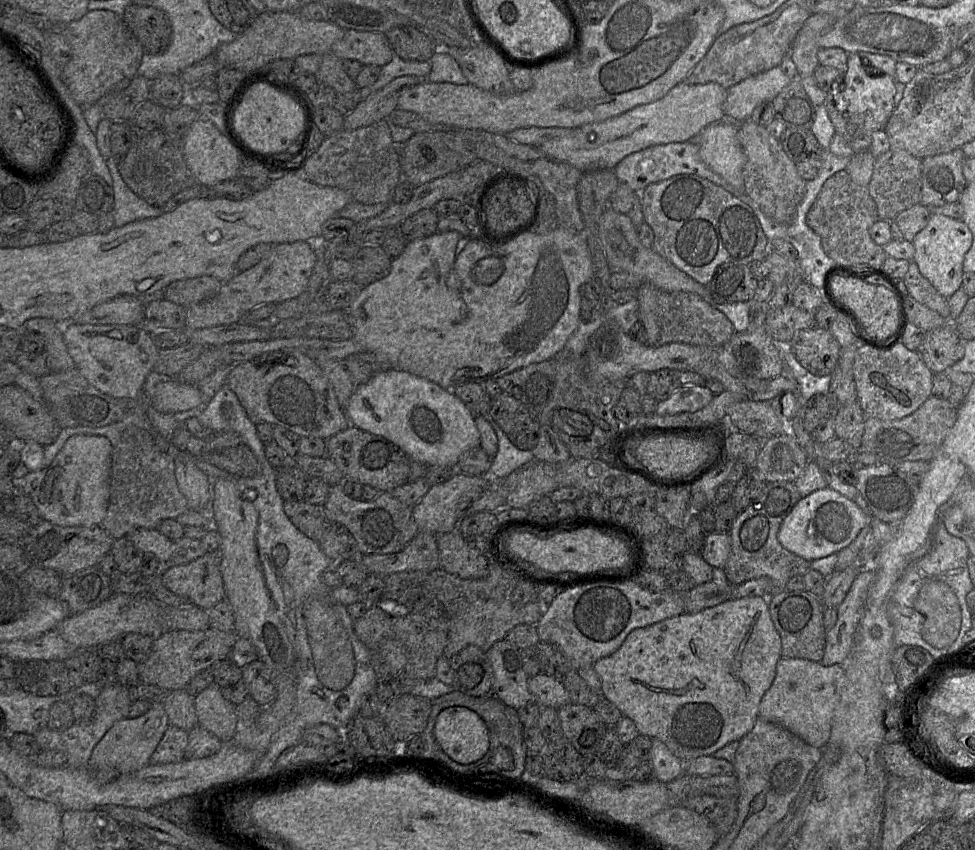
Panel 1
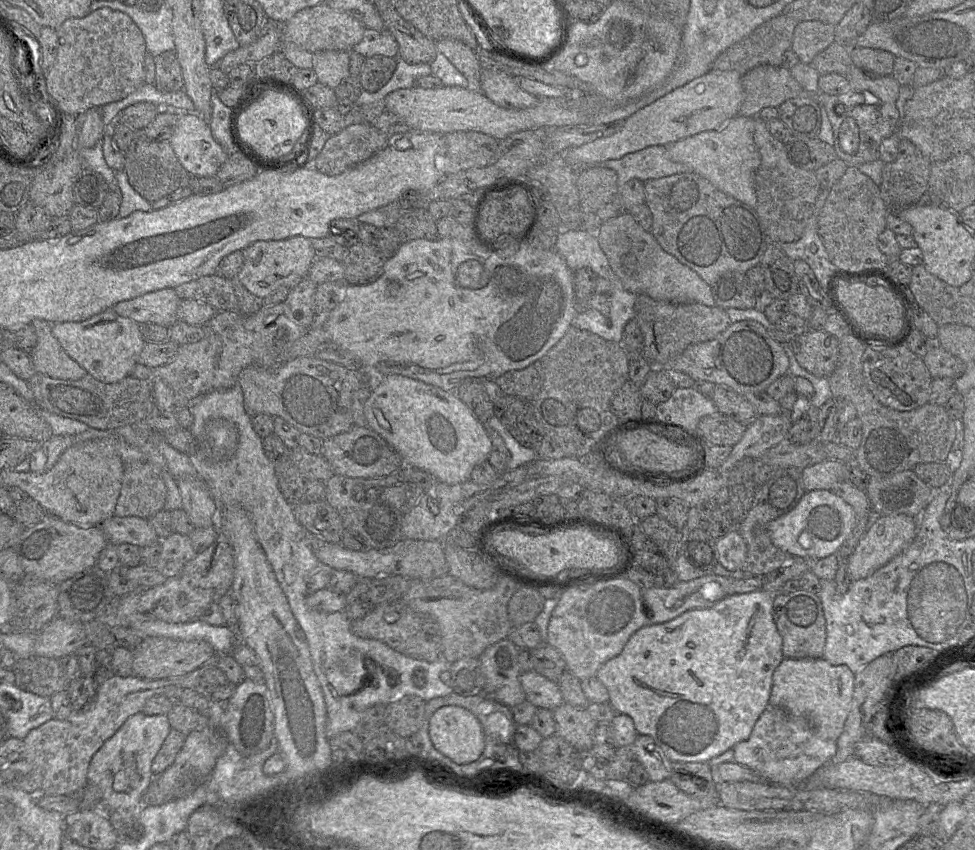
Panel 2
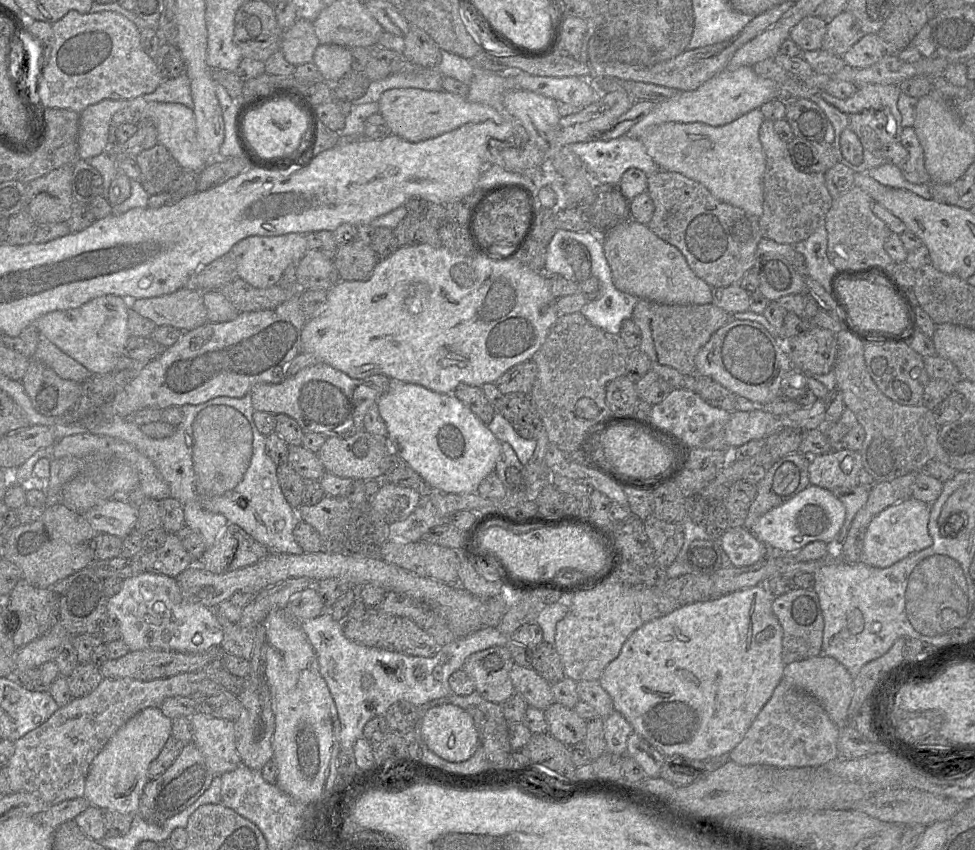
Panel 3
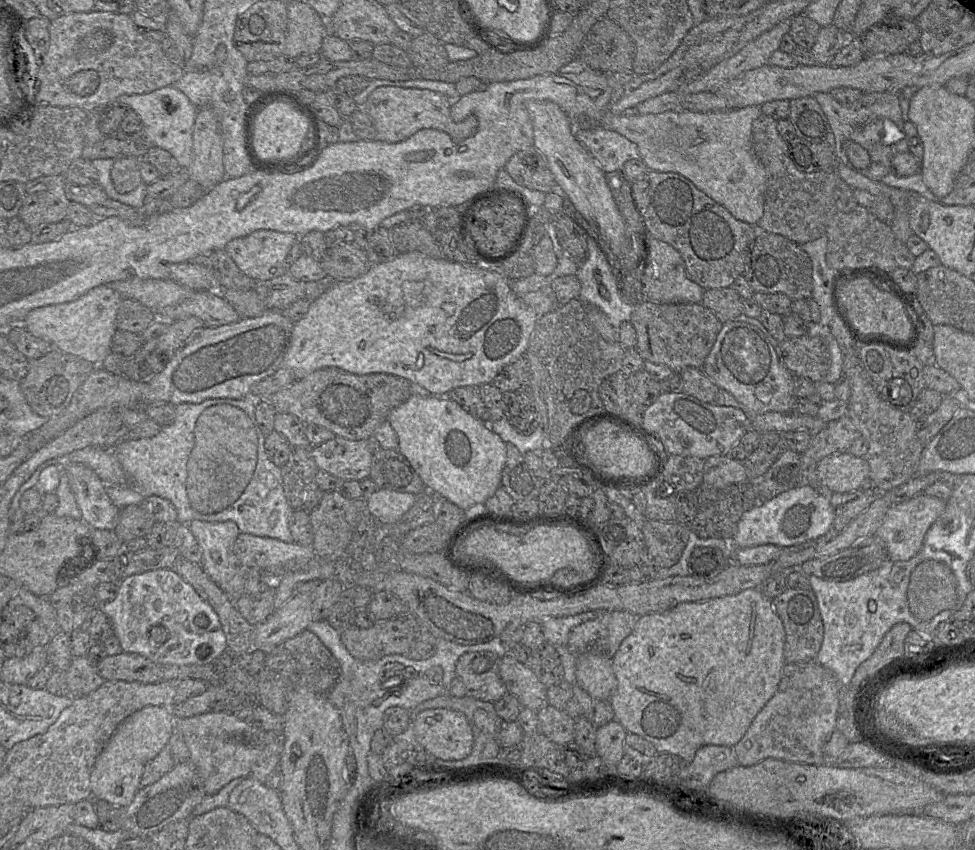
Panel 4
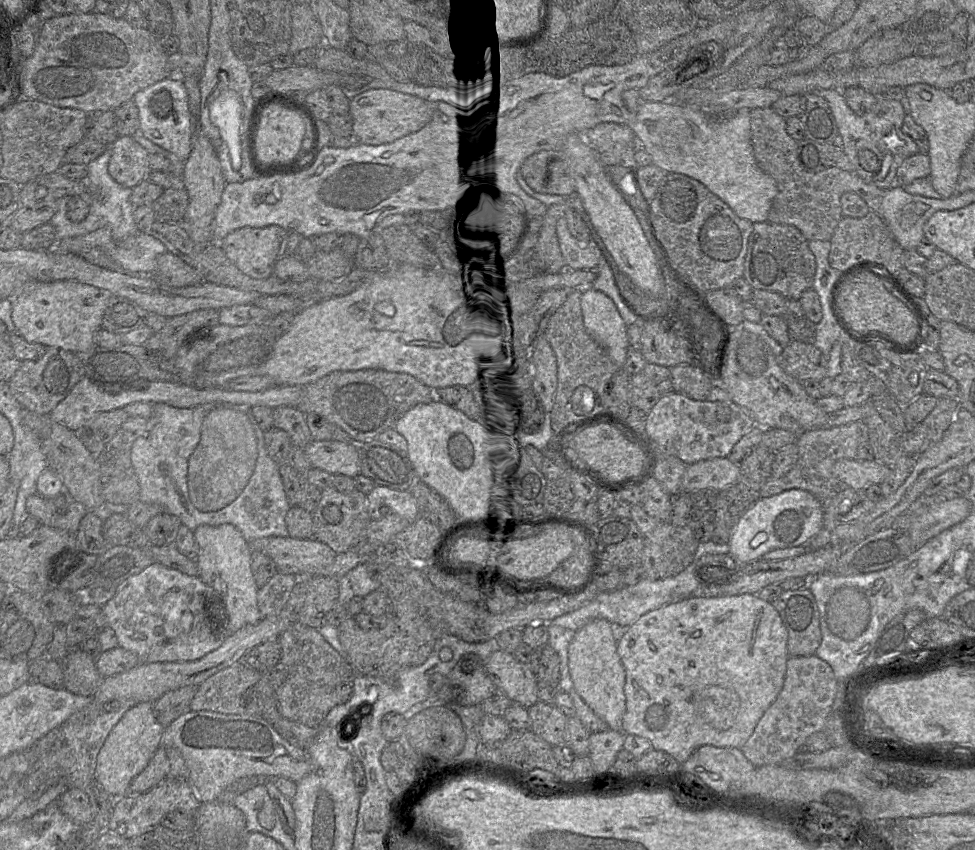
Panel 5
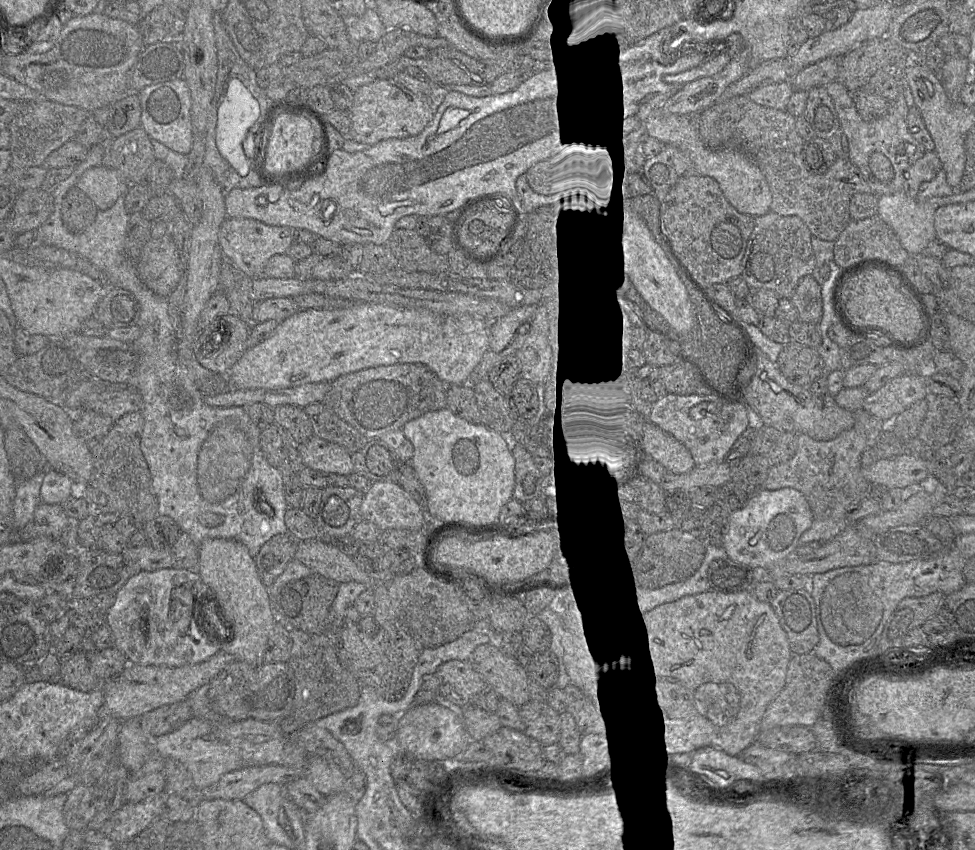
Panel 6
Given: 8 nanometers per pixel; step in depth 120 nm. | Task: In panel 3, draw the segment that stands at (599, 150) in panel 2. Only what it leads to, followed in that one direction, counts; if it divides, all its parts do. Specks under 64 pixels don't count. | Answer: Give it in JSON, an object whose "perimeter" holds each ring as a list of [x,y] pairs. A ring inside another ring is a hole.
{"perimeter":[[[742,66],[737,69],[724,69],[695,90],[680,91],[672,99],[655,103],[656,105],[651,112],[633,125],[626,136],[640,139],[652,128],[669,122],[701,122],[715,127],[724,126],[777,98],[777,84],[771,79],[757,75],[752,67]]]}

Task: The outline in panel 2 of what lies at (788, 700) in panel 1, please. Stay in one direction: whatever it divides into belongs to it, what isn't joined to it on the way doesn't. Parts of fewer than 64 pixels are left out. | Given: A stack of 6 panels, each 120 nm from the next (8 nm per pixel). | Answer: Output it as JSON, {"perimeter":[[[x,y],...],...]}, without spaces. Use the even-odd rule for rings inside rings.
{"perimeter":[[[784,658],[773,673],[769,705],[806,718],[817,736],[836,741],[851,708],[854,679],[846,665],[832,665],[823,658]]]}

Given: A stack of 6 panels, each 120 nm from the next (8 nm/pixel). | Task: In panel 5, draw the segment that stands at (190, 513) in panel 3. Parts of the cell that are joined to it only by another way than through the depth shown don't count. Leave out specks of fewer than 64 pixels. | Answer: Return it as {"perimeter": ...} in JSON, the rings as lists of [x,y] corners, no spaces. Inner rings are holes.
{"perimeter":[[[222,524],[220,526],[201,525],[193,531],[193,534],[199,547],[197,560],[199,577],[204,583],[219,594],[221,602],[218,602],[218,604],[221,606],[221,603],[224,603],[225,613],[229,617],[228,623],[220,636],[223,637],[233,633],[245,625],[258,623],[263,617],[261,616],[257,605],[257,591],[259,588],[255,583],[251,570],[252,550],[249,543],[231,524]]]}

